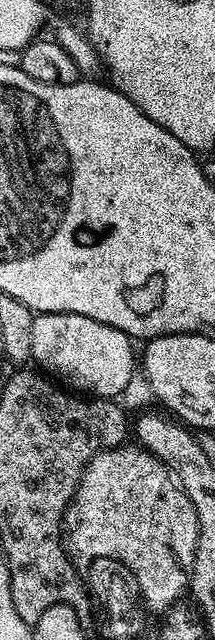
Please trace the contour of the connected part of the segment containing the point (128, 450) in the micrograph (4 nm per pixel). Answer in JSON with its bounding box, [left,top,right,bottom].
[62,446,198,613]

